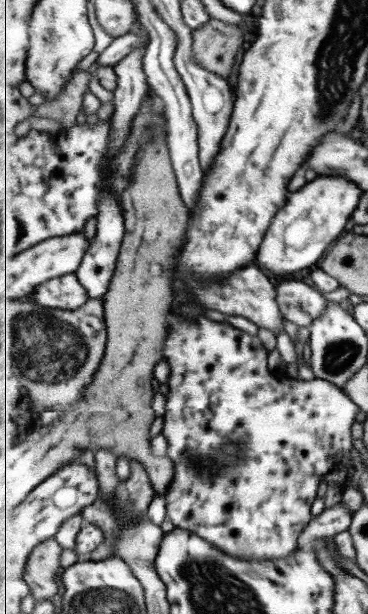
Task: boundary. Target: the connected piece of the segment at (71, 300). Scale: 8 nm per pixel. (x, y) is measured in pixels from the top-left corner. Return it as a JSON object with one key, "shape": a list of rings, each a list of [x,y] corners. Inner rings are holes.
{"shape":[[[71,273],[42,283],[31,299],[47,308],[77,310],[85,306],[90,298],[78,274]]]}

